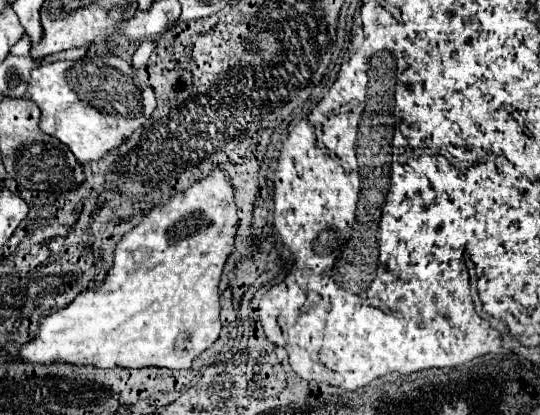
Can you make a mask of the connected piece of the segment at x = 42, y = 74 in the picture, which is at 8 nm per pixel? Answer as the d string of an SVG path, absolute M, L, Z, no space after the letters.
M91 56L89 64L87 60L77 60L77 62L55 62L47 66L37 66L31 70L31 78L27 82L27 96L41 110L39 128L45 134L63 142L81 164L99 160L105 152L119 146L123 138L127 138L135 128L139 128L147 120L147 116L157 108L153 90L139 82L129 62L115 56Z

